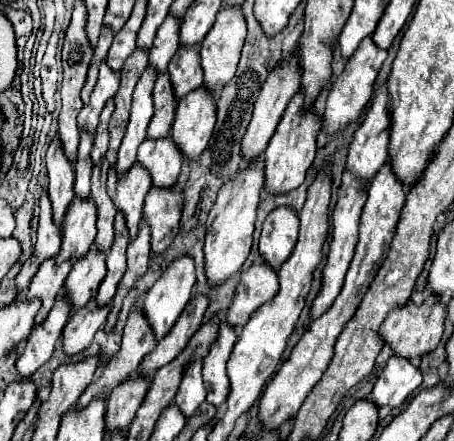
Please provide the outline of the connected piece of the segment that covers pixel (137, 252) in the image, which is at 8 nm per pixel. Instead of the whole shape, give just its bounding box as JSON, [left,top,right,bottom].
[105,218,151,332]

